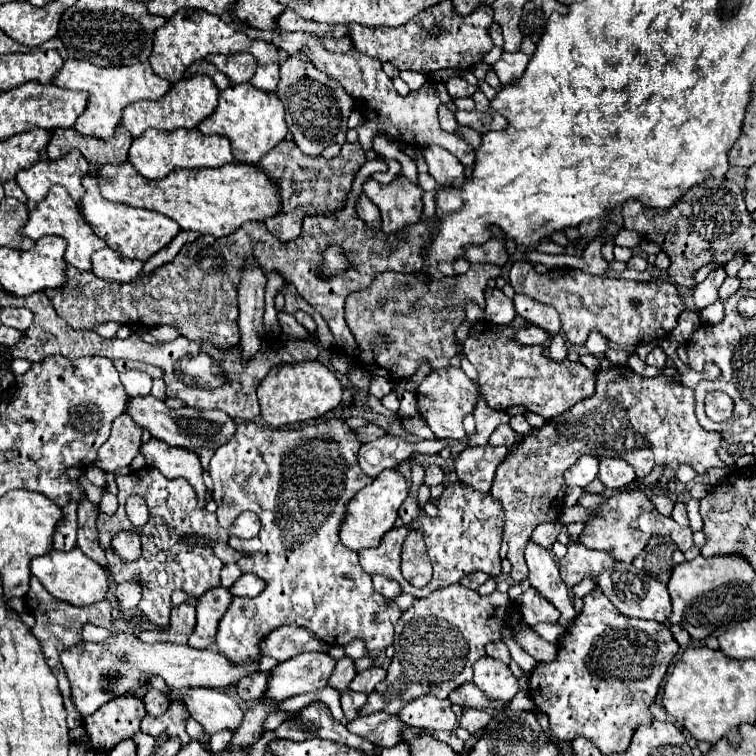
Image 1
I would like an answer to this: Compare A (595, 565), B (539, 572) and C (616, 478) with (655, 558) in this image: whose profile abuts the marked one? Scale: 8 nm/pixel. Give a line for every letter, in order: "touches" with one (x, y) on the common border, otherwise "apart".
A: apart
B: apart
C: apart

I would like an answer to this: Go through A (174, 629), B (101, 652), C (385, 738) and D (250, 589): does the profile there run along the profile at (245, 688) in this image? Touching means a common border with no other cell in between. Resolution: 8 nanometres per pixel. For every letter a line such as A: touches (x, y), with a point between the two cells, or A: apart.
A: apart
B: touches (246, 677)
C: apart
D: apart

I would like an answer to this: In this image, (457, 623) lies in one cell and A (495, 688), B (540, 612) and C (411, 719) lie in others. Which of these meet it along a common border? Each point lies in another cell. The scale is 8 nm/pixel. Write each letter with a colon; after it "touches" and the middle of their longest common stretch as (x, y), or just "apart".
A: touches (473, 665)
B: touches (520, 614)
C: touches (419, 697)

